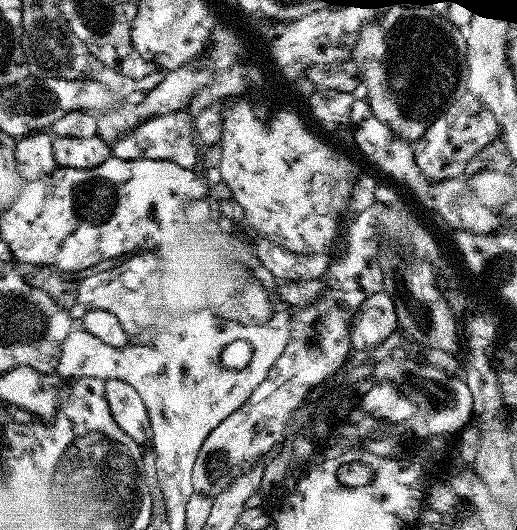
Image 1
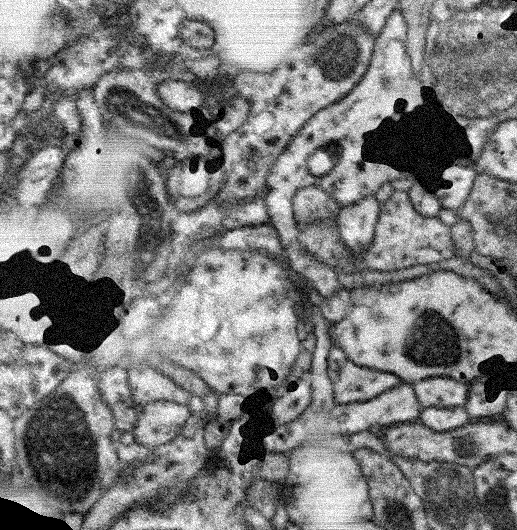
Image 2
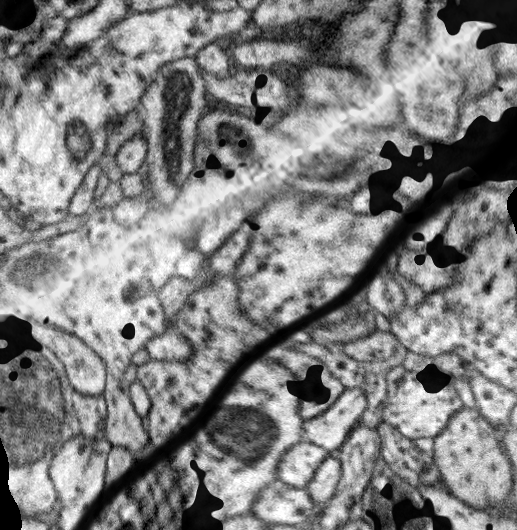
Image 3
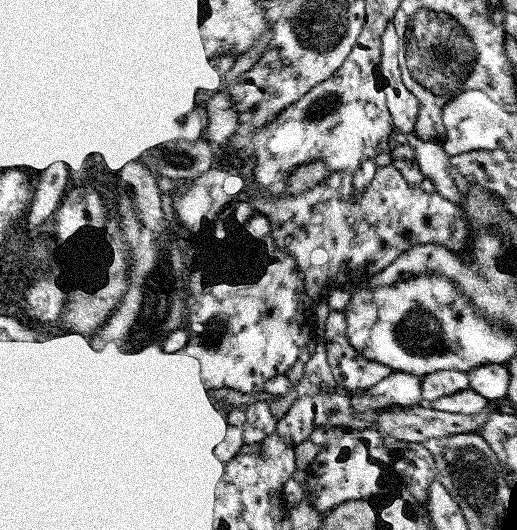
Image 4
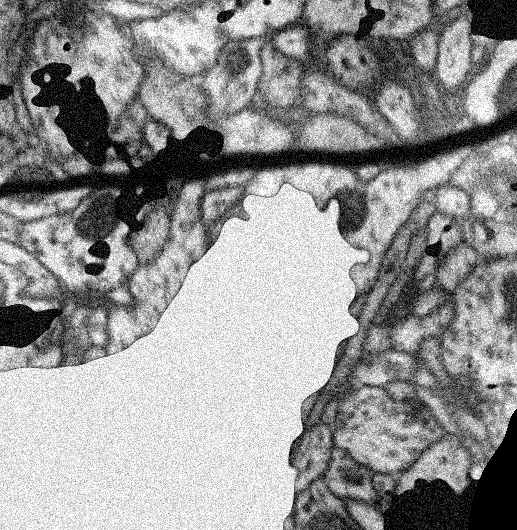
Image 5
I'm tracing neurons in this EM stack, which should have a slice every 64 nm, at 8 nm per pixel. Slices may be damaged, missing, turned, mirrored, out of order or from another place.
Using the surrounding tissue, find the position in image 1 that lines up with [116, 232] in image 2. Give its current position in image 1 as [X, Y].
[424, 265]

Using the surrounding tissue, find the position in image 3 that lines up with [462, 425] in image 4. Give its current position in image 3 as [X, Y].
[352, 491]

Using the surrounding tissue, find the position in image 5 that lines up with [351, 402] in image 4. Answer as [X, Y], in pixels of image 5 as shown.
[316, 405]

